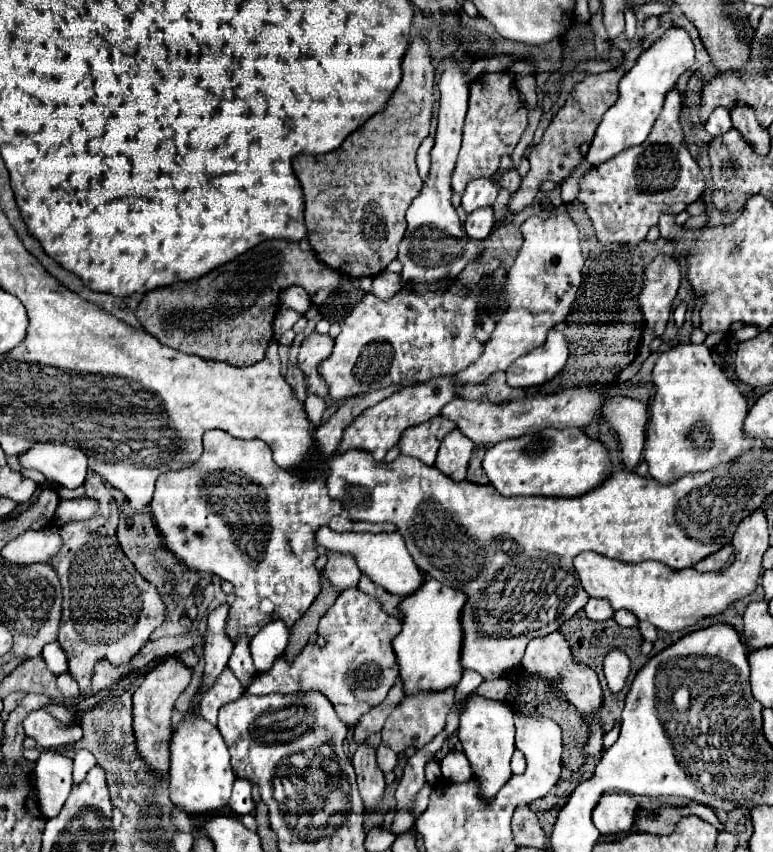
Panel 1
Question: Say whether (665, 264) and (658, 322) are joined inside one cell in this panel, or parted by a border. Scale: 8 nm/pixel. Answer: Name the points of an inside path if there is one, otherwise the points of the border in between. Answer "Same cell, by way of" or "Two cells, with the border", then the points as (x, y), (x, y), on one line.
Same cell, by way of (672, 286)

